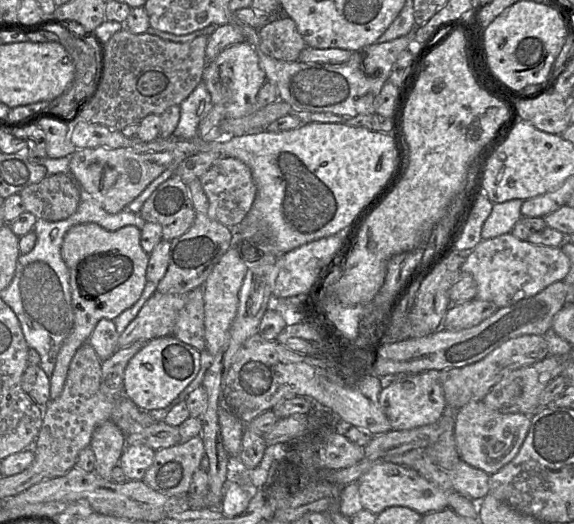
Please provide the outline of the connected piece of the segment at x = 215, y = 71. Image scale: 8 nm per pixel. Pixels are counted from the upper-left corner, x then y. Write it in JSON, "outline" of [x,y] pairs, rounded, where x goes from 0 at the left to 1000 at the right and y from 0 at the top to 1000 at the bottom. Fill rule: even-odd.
{"outline":[[[423,78],[395,90],[362,118],[352,155],[368,181],[371,200],[390,204],[394,225],[420,225],[448,210],[446,183],[465,151],[444,94],[436,82]]]}

